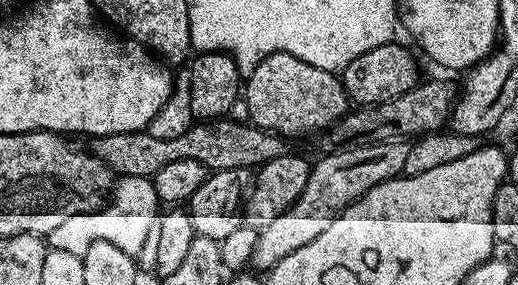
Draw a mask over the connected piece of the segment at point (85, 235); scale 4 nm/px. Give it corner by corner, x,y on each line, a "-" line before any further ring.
124,177
114,186
110,201
104,209
71,216
47,235
47,243
52,249
70,252
82,258
91,244
109,242
137,257
143,249
149,229
156,222
158,211
159,202
152,180
148,177

